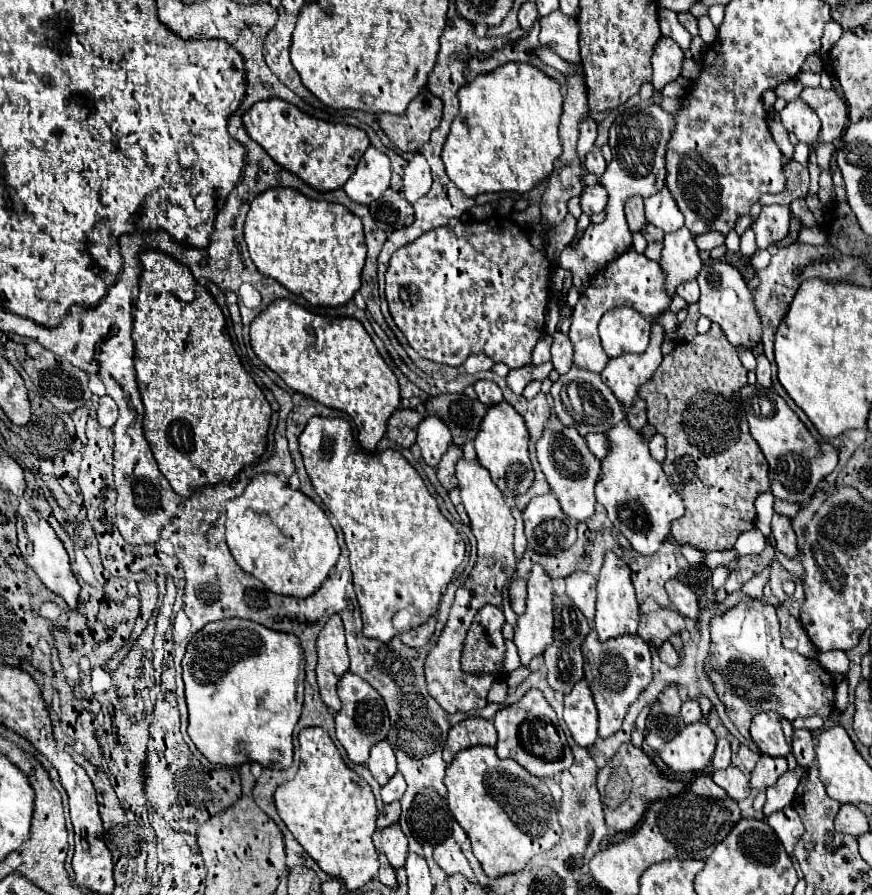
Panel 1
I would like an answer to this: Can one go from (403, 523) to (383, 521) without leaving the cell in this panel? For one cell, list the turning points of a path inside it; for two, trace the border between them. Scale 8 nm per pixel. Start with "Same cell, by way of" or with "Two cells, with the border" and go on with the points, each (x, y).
Same cell, by way of (398, 534)

